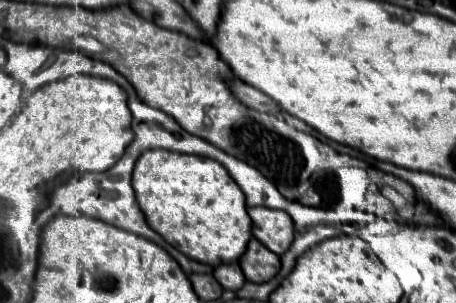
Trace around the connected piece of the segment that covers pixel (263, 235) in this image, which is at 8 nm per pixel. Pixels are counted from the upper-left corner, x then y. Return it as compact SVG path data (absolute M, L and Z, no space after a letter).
M248 208L248 214L252 218L252 232L260 242L276 252L284 254L290 244L294 242L294 222L288 212L284 210L270 210L270 208Z

